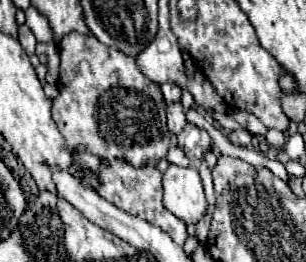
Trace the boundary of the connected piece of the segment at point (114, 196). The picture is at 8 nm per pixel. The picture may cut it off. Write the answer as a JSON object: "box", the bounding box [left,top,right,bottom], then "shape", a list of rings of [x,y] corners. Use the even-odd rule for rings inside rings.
{"box":[91,159,187,245],"shape":[[[111,159],[111,161],[103,161],[97,169],[91,171],[91,175],[97,179],[95,191],[103,199],[107,199],[109,203],[113,203],[119,209],[127,211],[129,215],[141,217],[147,223],[163,229],[165,233],[169,233],[175,239],[175,243],[181,243],[181,245],[185,243],[185,239],[187,239],[185,223],[163,207],[163,203],[161,203],[161,197],[163,197],[161,195],[161,173],[153,165],[149,165],[149,167],[133,167],[125,159]]]}

